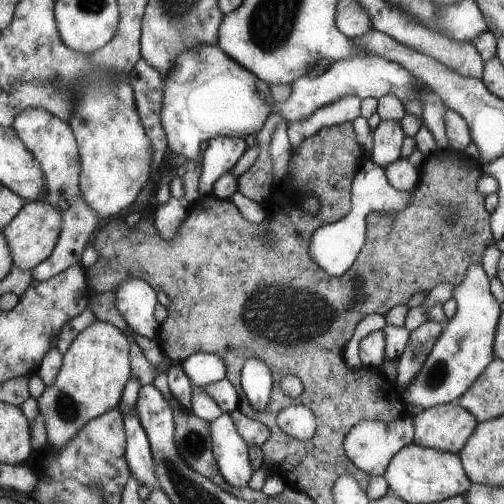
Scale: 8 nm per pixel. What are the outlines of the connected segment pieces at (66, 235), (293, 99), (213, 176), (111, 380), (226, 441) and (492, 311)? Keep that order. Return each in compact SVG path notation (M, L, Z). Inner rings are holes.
M30 108L20 114L15 128L20 138L24 140L24 144L32 150L32 154L40 162L43 175L47 177L46 194L42 200L50 202L56 208L60 208L60 212L64 212L64 231L60 236L56 251L46 262L40 264L40 267L32 270L34 280L46 282L59 276L62 272L68 271L72 266L82 265L84 252L86 252L92 236L98 230L102 216L90 208L88 202L84 200L83 190L80 188L83 161L80 156L79 138L71 126L71 122L60 119L60 116L54 116L52 112L48 112L44 108Z
M376 55L352 56L352 58L334 61L333 64L320 76L311 78L308 75L302 76L291 84L292 92L284 102L274 102L272 112L280 112L286 123L300 122L314 114L322 107L343 99L344 96L358 96L361 101L366 98L381 98L384 94L394 94L402 100L407 114L414 114L421 118L427 102L418 98L418 92L422 88L422 82L408 73L406 68L400 64L377 57Z
M218 136L208 142L205 154L205 177L201 183L202 194L214 194L216 180L229 172L247 153L245 138Z
M98 320L84 330L68 352L64 353L62 372L54 386L38 398L48 426L48 452L60 454L92 420L119 409L124 390L133 376L132 342L118 326Z
M222 412L222 415L211 423L211 436L214 442L214 454L220 473L223 474L232 486L249 486L248 482L254 470L252 470L248 455L248 445L246 445L246 442L242 440L242 436L238 433L231 413Z
M481 264L471 267L463 283L455 286L452 298L457 303L456 314L444 325L442 334L424 360L420 372L412 378L410 386L402 390L396 388L404 398L404 404L409 407L417 406L424 410L456 402L496 359L494 332L498 331L499 320L502 318L501 301L492 296L490 278Z

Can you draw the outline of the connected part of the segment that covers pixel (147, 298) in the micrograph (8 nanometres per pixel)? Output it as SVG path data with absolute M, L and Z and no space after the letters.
M132 278L118 292L118 307L132 326L132 331L140 336L156 340L161 325L156 321L158 306L156 290L140 278Z

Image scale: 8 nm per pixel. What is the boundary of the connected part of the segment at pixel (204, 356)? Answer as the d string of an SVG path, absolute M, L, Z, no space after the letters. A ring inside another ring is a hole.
M200 352L188 356L181 366L191 383L202 387L224 380L227 376L227 362L223 356L213 353Z

